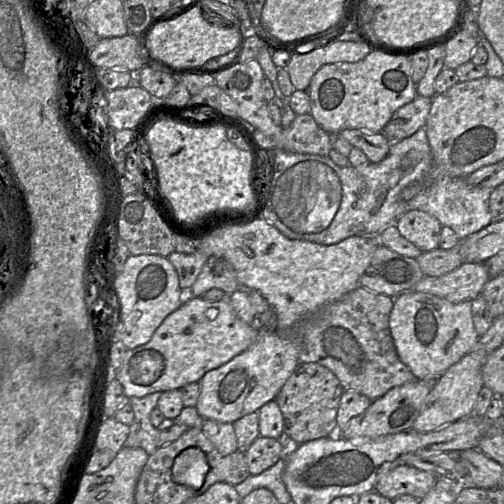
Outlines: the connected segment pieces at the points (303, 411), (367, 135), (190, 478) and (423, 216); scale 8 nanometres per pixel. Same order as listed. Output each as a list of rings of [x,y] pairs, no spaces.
[[[299,363],[275,398],[283,417],[286,452],[309,441],[334,437],[337,433],[337,411],[343,392],[337,377],[326,367],[317,363]]]
[[[344,129],[338,135],[347,140],[353,147],[362,150],[371,163],[382,161],[389,153],[390,141],[382,132]]]
[[[187,448],[180,452],[172,465],[172,479],[175,483],[201,488],[209,471],[205,453],[199,448]]]
[[[411,210],[401,215],[394,224],[400,235],[422,253],[438,247],[442,226],[430,214]]]

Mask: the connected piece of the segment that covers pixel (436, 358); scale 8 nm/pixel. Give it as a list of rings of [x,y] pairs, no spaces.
[[[407,291],[395,297],[389,316],[389,329],[400,361],[417,380],[430,382],[438,380],[452,365],[472,352],[479,337],[472,322],[471,302],[452,303],[435,295],[416,291]]]

